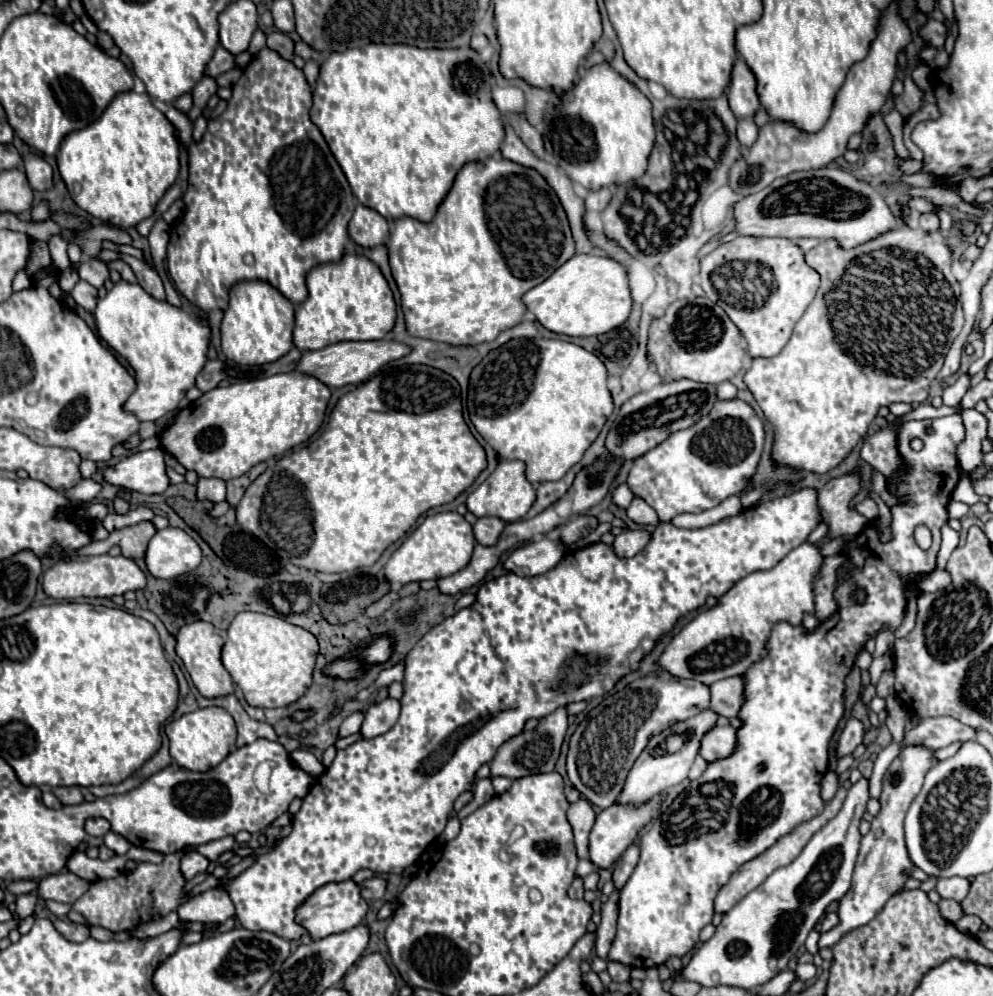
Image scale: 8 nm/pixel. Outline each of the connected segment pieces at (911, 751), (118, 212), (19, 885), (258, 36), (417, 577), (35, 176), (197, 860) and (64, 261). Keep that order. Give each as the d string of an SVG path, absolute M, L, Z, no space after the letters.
M906 744L902 752L892 760L888 766L884 780L882 780L882 794L880 794L880 806L882 810L870 824L870 832L862 838L860 844L860 854L856 860L854 876L852 876L852 888L850 892L840 900L838 906L838 918L840 924L832 928L830 932L824 932L820 938L820 948L824 946L834 946L848 930L858 928L868 924L882 908L886 902L900 894L906 880L908 880L908 868L912 870L914 864L908 858L906 844L904 844L904 816L908 806L912 804L914 796L920 792L922 782L926 778L926 772L934 766L934 750L926 748L922 744Z
M132 90L118 94L96 122L78 132L70 132L70 136L66 136L66 140L62 140L60 144L56 162L70 198L82 210L86 210L94 218L100 218L102 222L110 222L112 218L112 226L126 230L154 212L154 206L174 184L180 170L174 126L158 108L152 106L148 94L136 94Z
M18 880L18 882L12 882L8 886L10 892L14 894L26 894L26 892L36 892L38 890L38 882L36 880Z
M256 30L256 32L254 32L254 38L252 38L252 42L250 42L250 48L248 48L250 56L254 58L264 46L266 46L266 36L264 36L262 30Z
M440 512L434 516L426 516L424 522L390 556L390 560L384 566L384 574L388 582L394 586L406 586L408 582L438 580L442 576L452 576L470 562L474 546L476 542L472 526L458 512Z
M26 154L24 172L26 172L26 178L28 178L32 190L52 188L52 168L44 158L40 158L36 154Z
M188 852L184 858L182 858L182 874L186 876L186 880L190 880L190 878L194 878L196 874L200 874L200 872L206 872L206 868L208 868L208 864L210 864L210 860L206 858L206 856L202 856L202 854L198 854L198 852Z
M52 234L52 236L50 236L50 254L52 254L54 264L56 264L60 270L68 268L68 254L66 254L68 244L70 244L70 242L66 242L62 234Z

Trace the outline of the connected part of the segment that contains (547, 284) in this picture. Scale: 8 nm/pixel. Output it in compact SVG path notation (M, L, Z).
M592 254L572 256L542 284L528 290L522 302L544 328L566 336L598 336L610 332L626 322L632 308L628 278L622 264Z

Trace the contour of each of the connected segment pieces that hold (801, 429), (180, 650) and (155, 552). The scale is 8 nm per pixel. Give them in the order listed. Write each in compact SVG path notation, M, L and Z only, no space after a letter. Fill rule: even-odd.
M920 214L920 226L918 228L910 228L904 222L900 228L894 228L894 232L884 232L882 236L876 236L874 240L870 240L866 244L860 244L858 248L852 248L852 250L838 248L838 240L822 240L814 250L804 253L804 260L806 260L806 264L810 264L810 268L814 268L820 274L822 284L818 288L818 294L816 294L814 302L808 306L808 310L804 312L804 318L798 320L798 324L794 328L794 334L788 340L788 344L782 348L782 352L778 356L774 356L774 358L754 358L750 362L750 368L744 374L744 384L754 394L756 402L762 408L762 412L766 414L770 424L774 426L774 452L772 452L772 458L778 464L788 464L788 466L792 466L796 470L810 470L810 472L820 472L822 474L822 472L828 472L830 468L838 466L846 458L846 454L862 440L862 436L866 434L868 426L876 418L880 406L890 406L892 402L920 404L920 402L924 402L928 398L930 382L940 372L940 368L944 364L944 356L950 350L950 344L954 342L954 338L962 330L964 316L962 316L962 308L958 308L960 306L960 284L952 274L954 252L944 242L944 234L940 230L940 220L938 220L936 214Z
M202 620L184 624L176 634L176 654L182 658L194 686L198 688L198 692L202 696L206 696L206 698L226 696L226 694L234 692L232 678L230 678L230 674L226 672L226 668L220 662L222 644L224 644L224 640L222 640L218 628L214 624L210 624L210 622L202 622Z
M180 528L158 530L146 548L146 568L154 578L174 578L192 572L202 560L198 544Z

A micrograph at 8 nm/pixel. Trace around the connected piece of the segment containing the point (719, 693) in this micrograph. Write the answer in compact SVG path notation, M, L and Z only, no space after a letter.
M734 676L734 678L726 678L726 680L718 680L718 684L710 686L710 708L714 708L714 712L718 712L720 716L730 716L730 714L738 714L740 706L742 706L742 678Z

